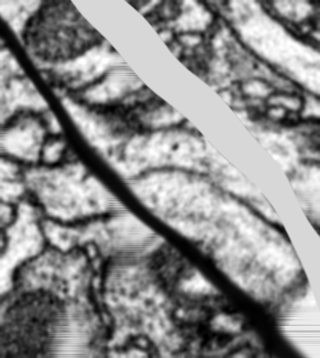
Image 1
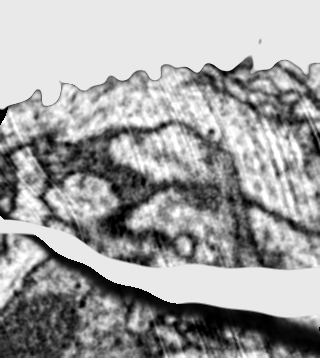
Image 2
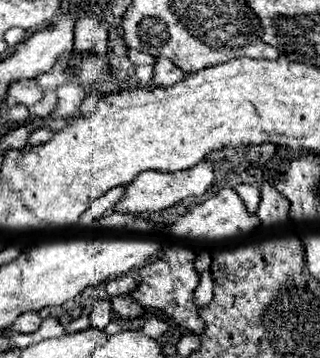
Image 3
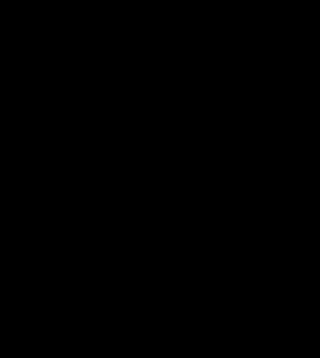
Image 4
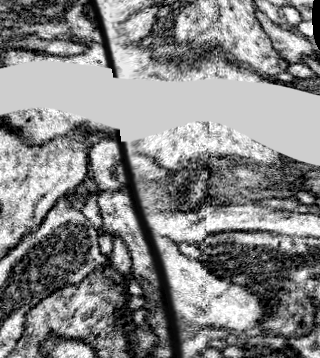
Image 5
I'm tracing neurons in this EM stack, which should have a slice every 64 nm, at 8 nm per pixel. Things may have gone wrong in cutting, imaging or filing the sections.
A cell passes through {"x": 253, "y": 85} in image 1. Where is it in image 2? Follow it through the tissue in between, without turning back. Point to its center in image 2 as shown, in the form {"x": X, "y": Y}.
{"x": 262, "y": 85}

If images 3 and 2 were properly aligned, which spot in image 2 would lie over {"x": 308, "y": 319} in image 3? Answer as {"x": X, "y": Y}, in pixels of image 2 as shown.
{"x": 19, "y": 335}

